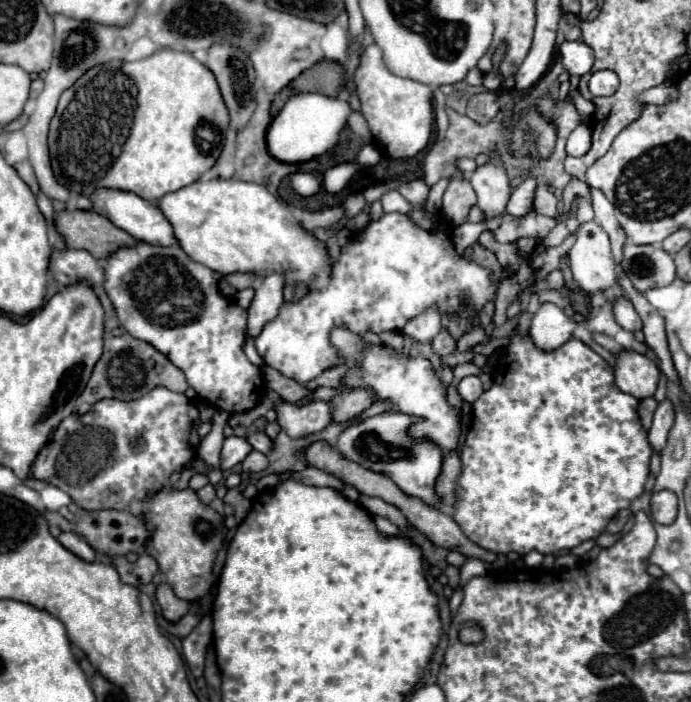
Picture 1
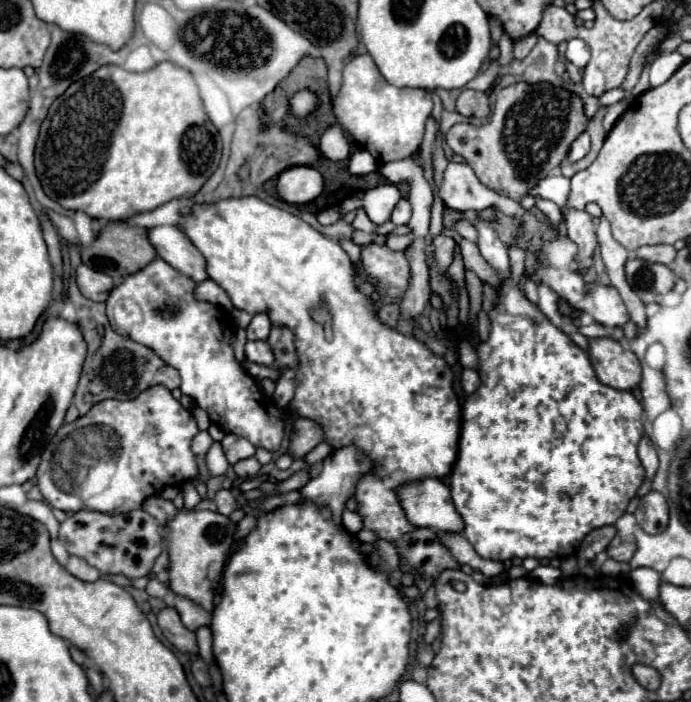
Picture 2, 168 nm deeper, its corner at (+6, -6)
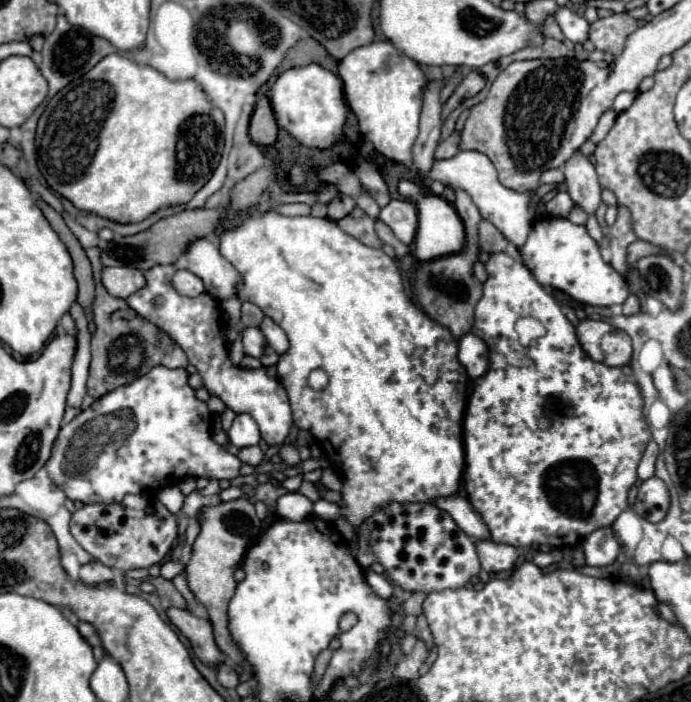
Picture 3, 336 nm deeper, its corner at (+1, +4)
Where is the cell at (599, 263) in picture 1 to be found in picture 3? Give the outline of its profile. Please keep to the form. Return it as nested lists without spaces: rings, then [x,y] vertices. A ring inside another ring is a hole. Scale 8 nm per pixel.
[[[575,152],[575,156],[565,162],[563,174],[573,204],[587,214],[595,214],[601,204],[601,188],[597,182],[597,172],[589,158]]]

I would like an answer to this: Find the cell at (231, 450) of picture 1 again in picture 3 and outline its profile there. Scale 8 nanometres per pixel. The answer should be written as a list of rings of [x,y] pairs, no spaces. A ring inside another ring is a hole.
[[[237,414],[233,420],[233,426],[229,428],[229,440],[237,448],[247,448],[259,444],[259,428],[257,422],[249,414]]]

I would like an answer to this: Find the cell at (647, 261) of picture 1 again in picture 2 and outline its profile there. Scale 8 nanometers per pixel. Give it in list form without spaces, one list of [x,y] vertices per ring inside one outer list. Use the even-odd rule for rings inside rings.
[[[638,258],[626,262],[626,278],[644,304],[656,302],[674,288],[674,272],[664,264],[652,264]]]

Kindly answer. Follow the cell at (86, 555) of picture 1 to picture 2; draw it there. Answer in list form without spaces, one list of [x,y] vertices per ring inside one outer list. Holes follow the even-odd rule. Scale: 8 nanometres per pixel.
[[[76,556],[70,558],[66,570],[68,570],[72,576],[76,576],[78,580],[84,580],[84,582],[94,582],[94,580],[100,578],[100,572],[98,572],[96,568],[88,566],[82,558],[76,558]]]

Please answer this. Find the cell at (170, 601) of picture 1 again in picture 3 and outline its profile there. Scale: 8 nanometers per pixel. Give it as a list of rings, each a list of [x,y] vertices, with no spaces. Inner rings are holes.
[[[169,608],[167,616],[169,616],[171,624],[175,624],[179,628],[179,632],[191,642],[191,648],[201,662],[215,666],[223,660],[223,656],[213,640],[213,630],[211,630],[209,620],[195,616],[185,608]]]

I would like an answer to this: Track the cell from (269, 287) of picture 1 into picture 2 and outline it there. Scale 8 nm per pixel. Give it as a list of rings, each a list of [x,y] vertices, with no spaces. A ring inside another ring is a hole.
[[[256,314],[246,330],[248,340],[268,340],[268,332],[270,332],[270,320],[266,314]]]

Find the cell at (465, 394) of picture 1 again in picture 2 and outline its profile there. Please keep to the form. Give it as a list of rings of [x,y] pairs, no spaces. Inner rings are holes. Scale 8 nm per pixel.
[[[464,368],[464,370],[462,370],[462,376],[460,376],[460,384],[462,384],[462,388],[464,388],[466,394],[476,392],[476,388],[480,386],[480,376],[478,376],[478,372],[476,372],[474,368]]]

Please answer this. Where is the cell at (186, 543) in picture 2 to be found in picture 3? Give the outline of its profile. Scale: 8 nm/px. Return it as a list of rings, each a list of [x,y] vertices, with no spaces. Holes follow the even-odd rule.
[[[239,498],[233,502],[221,502],[217,506],[209,506],[203,508],[195,520],[201,526],[201,532],[193,544],[193,552],[189,562],[185,564],[185,572],[183,576],[187,578],[189,590],[195,594],[195,598],[205,606],[205,610],[209,612],[209,622],[213,626],[213,634],[215,634],[215,642],[219,646],[219,650],[223,652],[223,656],[227,658],[227,662],[233,664],[241,664],[245,668],[245,676],[249,676],[249,666],[245,664],[245,658],[241,654],[241,650],[237,648],[237,644],[233,642],[233,638],[229,636],[227,630],[227,604],[235,592],[235,580],[233,574],[239,568],[245,550],[259,540],[263,524],[261,520],[255,516],[255,508],[253,502],[247,498]]]

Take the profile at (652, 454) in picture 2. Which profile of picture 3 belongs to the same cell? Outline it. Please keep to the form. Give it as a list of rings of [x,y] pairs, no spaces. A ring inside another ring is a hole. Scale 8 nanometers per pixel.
[[[649,440],[647,444],[647,450],[643,452],[643,458],[639,462],[639,468],[637,468],[637,474],[639,474],[639,480],[647,480],[655,474],[655,460],[657,460],[657,454],[659,454],[659,448],[655,444],[655,440]]]

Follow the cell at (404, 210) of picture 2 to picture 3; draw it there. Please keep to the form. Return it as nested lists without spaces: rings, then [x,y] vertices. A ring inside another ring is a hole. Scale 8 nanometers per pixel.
[[[393,198],[385,208],[381,208],[379,220],[383,220],[399,240],[411,244],[417,234],[417,206],[405,198]]]

